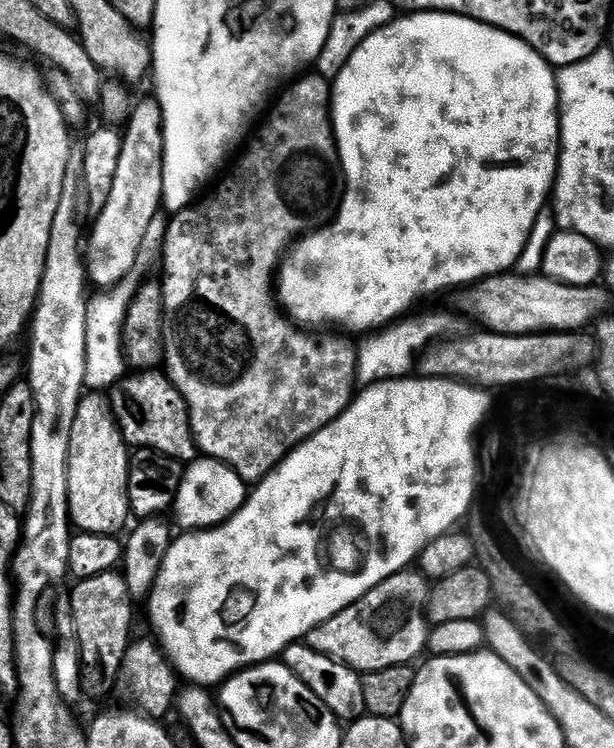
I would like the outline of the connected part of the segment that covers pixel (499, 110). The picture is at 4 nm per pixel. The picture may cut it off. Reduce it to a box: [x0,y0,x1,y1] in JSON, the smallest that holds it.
[278,12,560,334]

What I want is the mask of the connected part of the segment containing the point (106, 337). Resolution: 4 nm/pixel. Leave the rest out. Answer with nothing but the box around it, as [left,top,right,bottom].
[84,212,168,390]

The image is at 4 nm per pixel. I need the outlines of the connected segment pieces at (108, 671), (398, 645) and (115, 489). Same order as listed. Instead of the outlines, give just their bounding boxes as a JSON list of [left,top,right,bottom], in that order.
[[70,570,134,700],[306,571,430,674],[68,395,130,536]]

